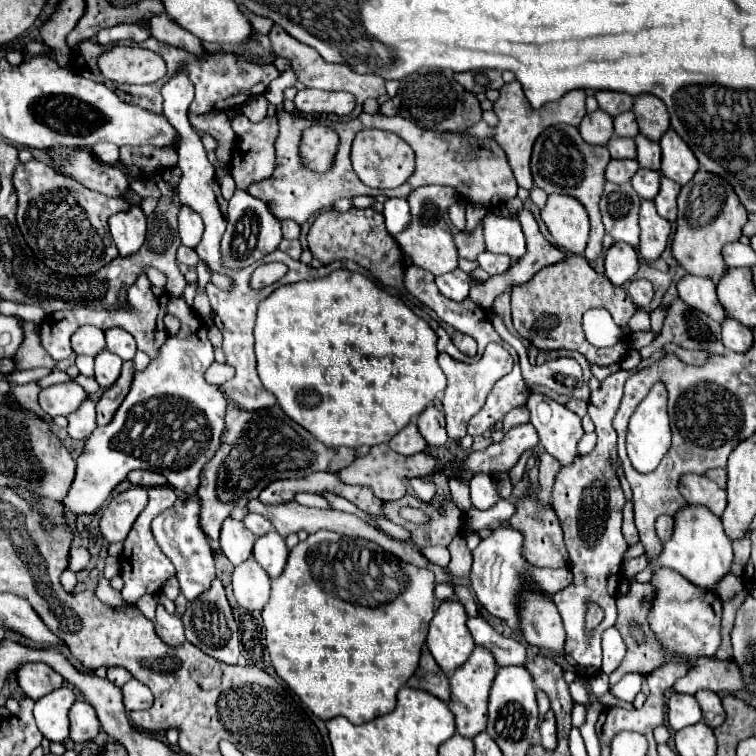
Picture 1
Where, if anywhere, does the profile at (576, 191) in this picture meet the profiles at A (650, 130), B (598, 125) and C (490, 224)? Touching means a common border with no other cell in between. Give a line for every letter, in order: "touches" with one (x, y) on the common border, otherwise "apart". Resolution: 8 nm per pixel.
A: apart
B: touches (587, 142)
C: apart

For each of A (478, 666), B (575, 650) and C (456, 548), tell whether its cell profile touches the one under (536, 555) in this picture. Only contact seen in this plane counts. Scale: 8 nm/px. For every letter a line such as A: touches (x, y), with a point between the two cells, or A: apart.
A: apart
B: touches (562, 532)
C: apart

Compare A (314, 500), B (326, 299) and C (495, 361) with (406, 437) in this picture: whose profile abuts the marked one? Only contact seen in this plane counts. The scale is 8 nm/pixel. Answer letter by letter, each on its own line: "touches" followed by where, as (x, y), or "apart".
A: apart
B: touches (400, 431)
C: apart

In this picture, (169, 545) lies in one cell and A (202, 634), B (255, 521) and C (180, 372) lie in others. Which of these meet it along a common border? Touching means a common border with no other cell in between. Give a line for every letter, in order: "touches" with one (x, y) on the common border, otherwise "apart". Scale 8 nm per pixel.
A: touches (205, 590)
B: apart
C: touches (186, 493)

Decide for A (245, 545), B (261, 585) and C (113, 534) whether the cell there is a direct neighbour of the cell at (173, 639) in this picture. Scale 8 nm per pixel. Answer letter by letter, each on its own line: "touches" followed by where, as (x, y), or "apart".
A: apart
B: apart
C: apart

